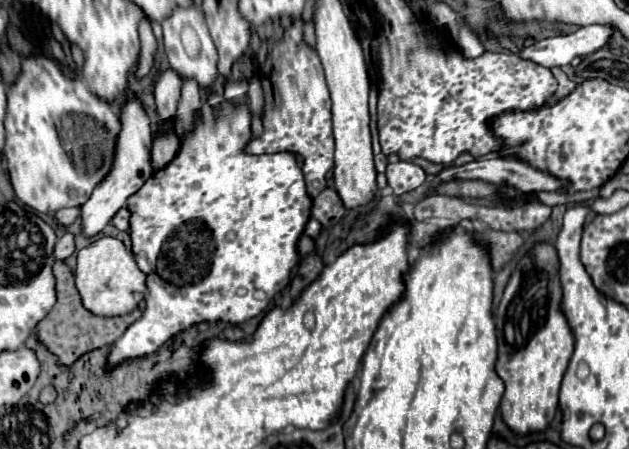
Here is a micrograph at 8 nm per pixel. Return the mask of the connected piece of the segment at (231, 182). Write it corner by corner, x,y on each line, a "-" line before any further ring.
224,101
220,105
218,111
218,119
212,113
212,107
206,103
202,105
202,113
200,113
200,121
196,123
194,131
186,135
184,143
180,145
178,155
158,173
154,173
138,193
134,193
128,199
128,209
132,213
130,217
130,237
132,237
132,251
136,257
138,267
146,273
146,309
142,313
142,317
132,323
122,337
112,345
112,351
106,359
106,371
112,371
116,367
120,367
122,363
130,361
130,359
138,359
138,357
146,357
150,353
154,353
160,345
164,345
170,337
174,337
176,333
188,329
194,323
200,321
226,321
226,323
244,323
252,317
256,317
260,311
264,311
268,307
268,303
272,301
272,297
284,289
290,283
290,271
296,267
298,263
298,251
296,251
296,243
298,237
306,225
306,221
310,219
310,207
312,207
312,199
306,193
304,187
304,175
302,169
296,161
296,157
292,153
274,153
274,155
246,155
242,153
242,147
250,141
250,111
246,105
230,105
228,101

